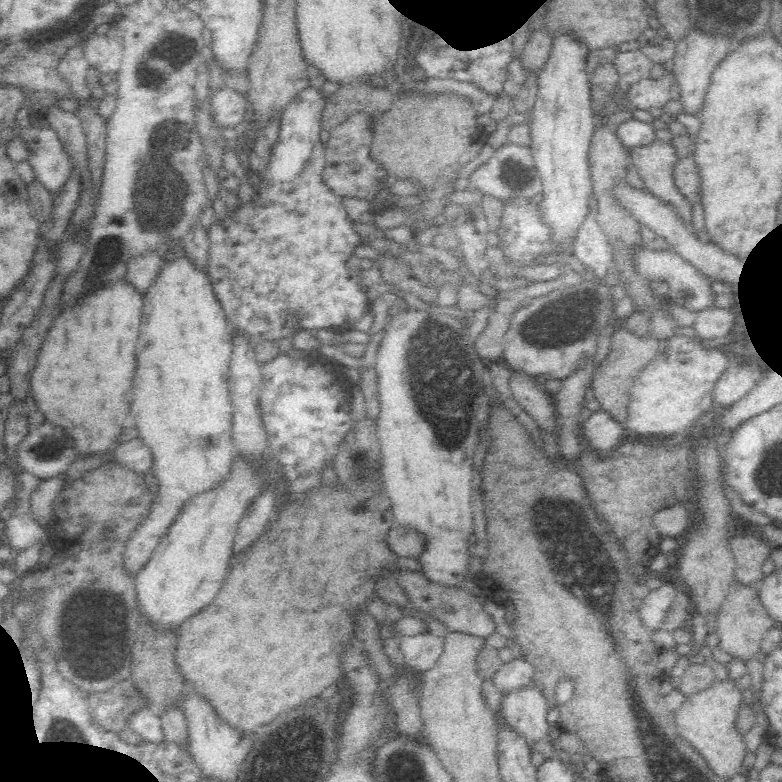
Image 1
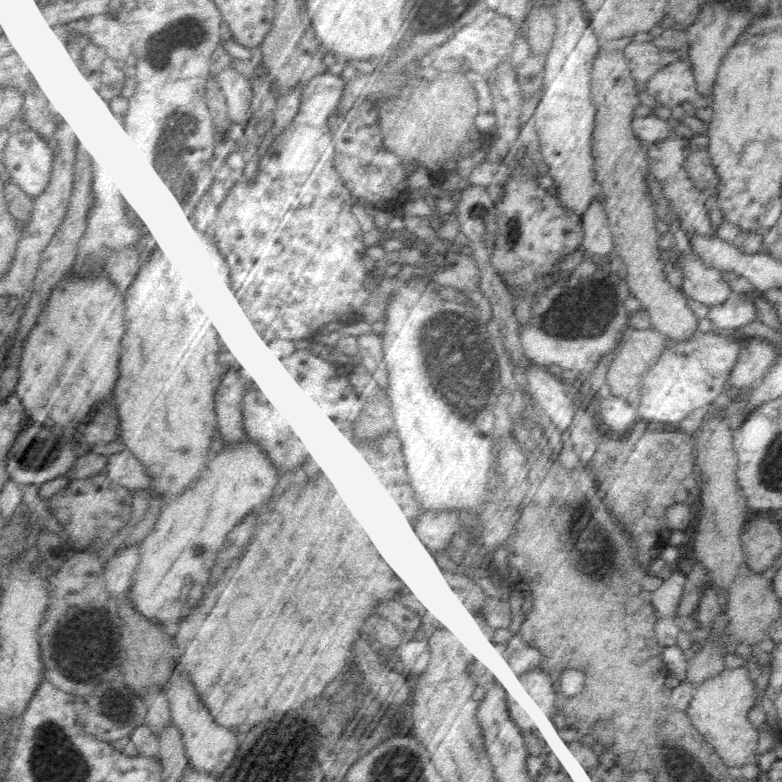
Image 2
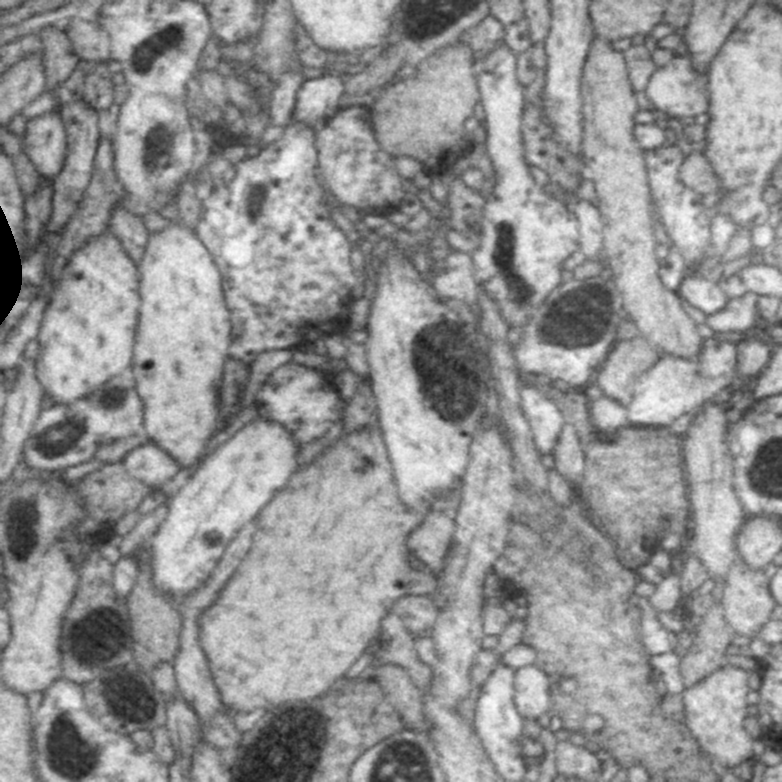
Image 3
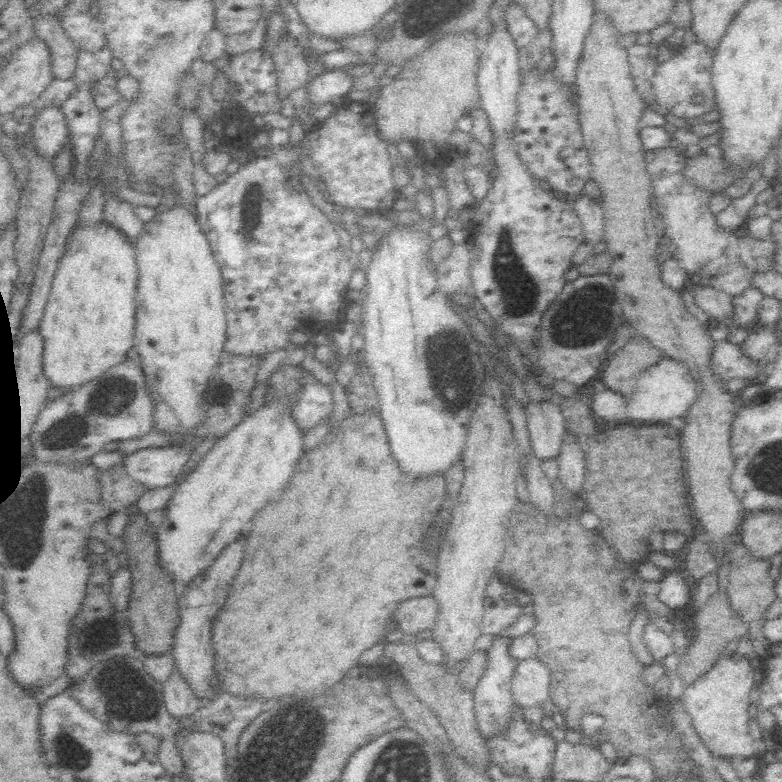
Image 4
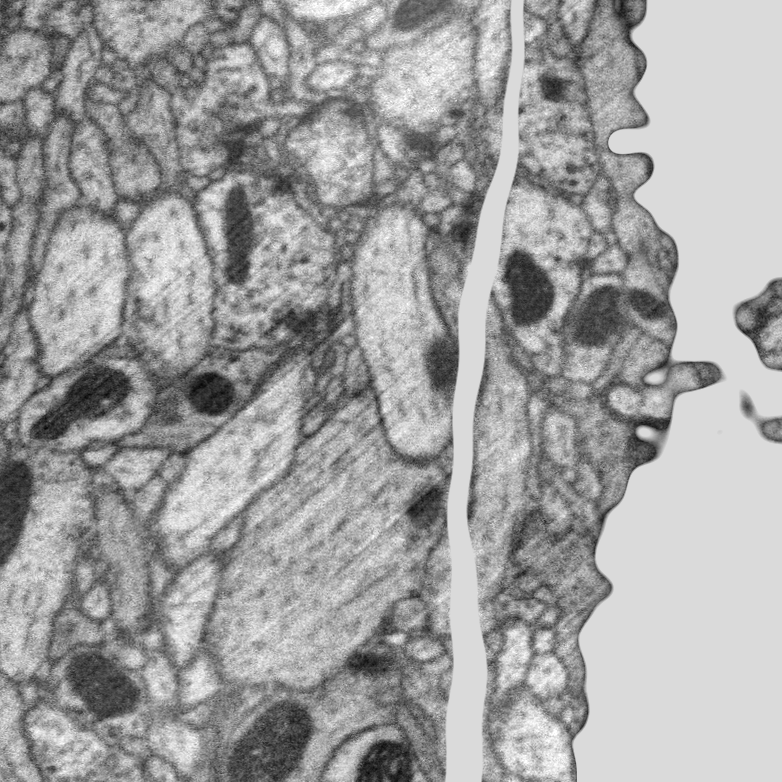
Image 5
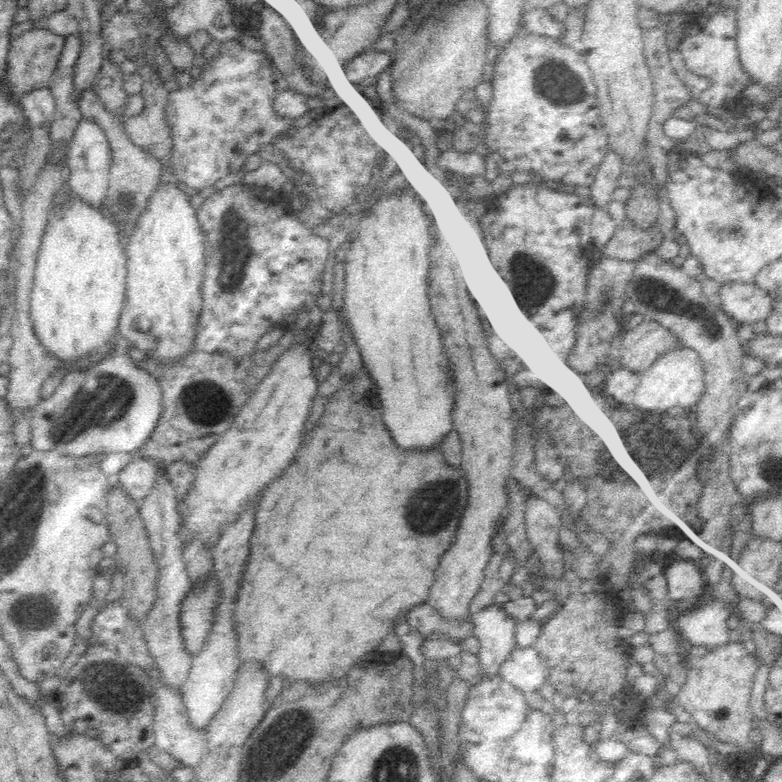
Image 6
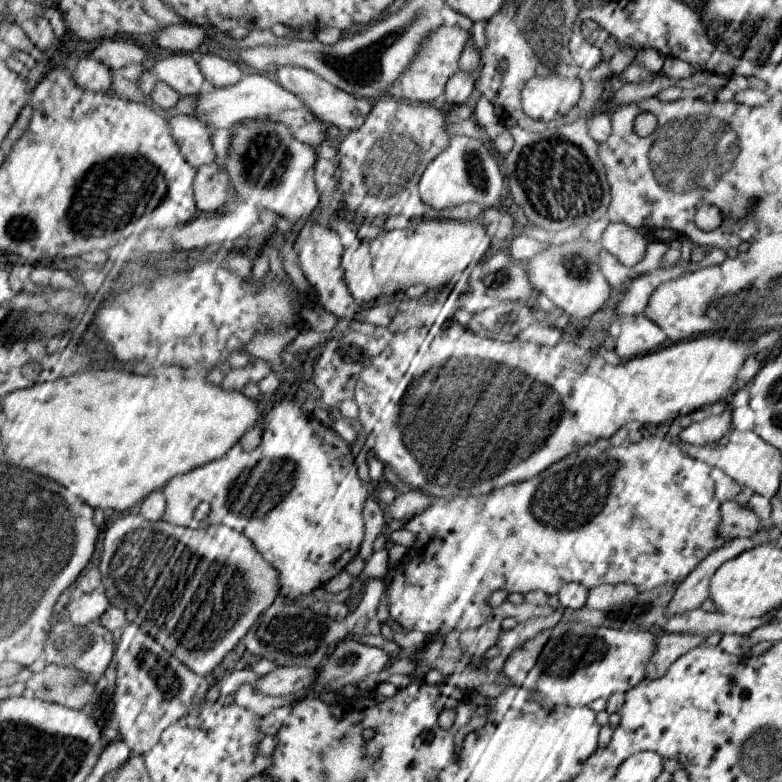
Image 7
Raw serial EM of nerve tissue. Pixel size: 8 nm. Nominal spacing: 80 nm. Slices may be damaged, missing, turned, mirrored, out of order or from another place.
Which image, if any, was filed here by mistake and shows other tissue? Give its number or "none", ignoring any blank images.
7

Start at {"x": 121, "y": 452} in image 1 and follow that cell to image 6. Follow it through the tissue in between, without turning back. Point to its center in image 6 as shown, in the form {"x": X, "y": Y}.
{"x": 138, "y": 477}

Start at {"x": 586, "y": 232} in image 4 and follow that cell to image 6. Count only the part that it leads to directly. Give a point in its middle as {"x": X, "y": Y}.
{"x": 607, "y": 182}

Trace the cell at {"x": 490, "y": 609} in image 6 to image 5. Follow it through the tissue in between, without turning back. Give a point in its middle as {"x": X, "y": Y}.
{"x": 510, "y": 663}

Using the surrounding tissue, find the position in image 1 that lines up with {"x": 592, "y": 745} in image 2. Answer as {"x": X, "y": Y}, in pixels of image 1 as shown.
{"x": 587, "y": 749}

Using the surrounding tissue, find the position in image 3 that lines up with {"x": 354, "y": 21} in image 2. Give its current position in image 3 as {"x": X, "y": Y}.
{"x": 345, "y": 27}

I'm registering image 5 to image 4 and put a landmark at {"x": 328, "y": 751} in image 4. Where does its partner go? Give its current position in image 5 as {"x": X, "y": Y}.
{"x": 318, "y": 750}

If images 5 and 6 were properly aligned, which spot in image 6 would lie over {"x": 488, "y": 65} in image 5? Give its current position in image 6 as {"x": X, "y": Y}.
{"x": 497, "y": 62}

